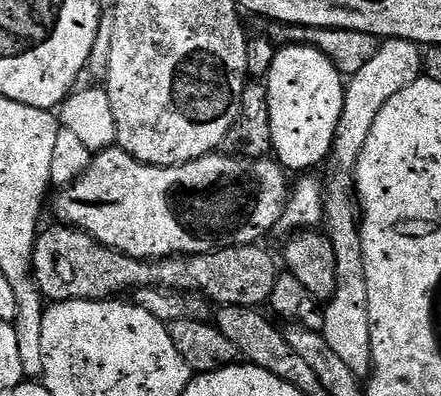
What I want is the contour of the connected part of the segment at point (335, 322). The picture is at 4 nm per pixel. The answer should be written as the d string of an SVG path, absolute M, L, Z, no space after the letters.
M398 37L381 41L379 51L375 53L371 63L364 65L356 75L348 78L345 86L345 102L343 103L343 115L339 115L339 127L335 131L333 140L333 174L323 185L323 229L329 234L331 247L335 247L335 275L337 276L337 290L333 298L324 306L323 327L320 329L323 339L327 339L332 349L347 363L347 367L358 377L368 378L373 368L373 356L371 355L371 315L367 303L367 275L363 271L363 251L361 250L361 234L359 232L359 205L355 200L355 182L353 169L357 165L359 155L363 151L363 143L367 143L367 135L371 135L371 127L375 127L375 119L379 111L383 111L383 105L391 95L399 95L411 83L415 83L423 76L423 49L415 41L404 41Z

